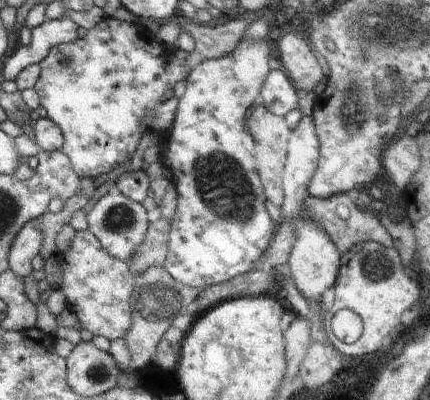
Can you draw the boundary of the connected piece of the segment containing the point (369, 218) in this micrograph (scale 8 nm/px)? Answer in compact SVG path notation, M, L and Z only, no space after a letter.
M336 193L326 199L312 196L306 201L306 205L310 205L310 217L316 217L326 227L326 233L330 233L334 245L337 245L341 253L348 251L352 245L364 241L374 241L386 248L393 247L388 228L380 224L376 214L357 207L353 202L353 196L348 193Z

